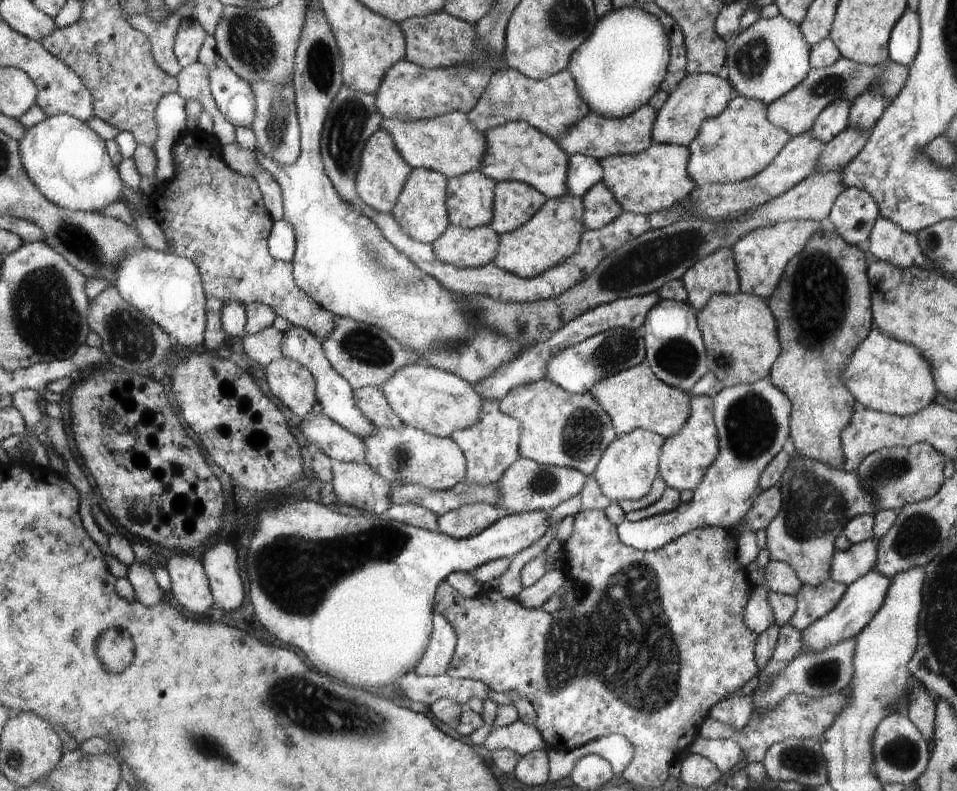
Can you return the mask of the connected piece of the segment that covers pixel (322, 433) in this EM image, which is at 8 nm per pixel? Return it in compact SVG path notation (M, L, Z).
M325 415L303 420L298 435L302 442L318 444L319 450L332 460L352 465L367 464L366 442Z

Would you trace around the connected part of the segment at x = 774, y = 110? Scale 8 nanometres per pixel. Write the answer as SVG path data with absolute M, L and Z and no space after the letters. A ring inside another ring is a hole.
M841 57L831 66L822 69L812 69L807 78L798 87L776 99L774 103L767 105L767 118L772 125L786 130L786 132L791 134L792 138L796 138L807 131L811 131L818 117L836 100L846 100L846 102L853 103L864 92L868 92L868 88L880 86L880 82L882 82L882 86L884 86L882 88L882 96L884 96L888 106L902 94L908 80L910 80L910 68L894 63L892 60L887 65L883 62L875 66L869 66L857 64Z

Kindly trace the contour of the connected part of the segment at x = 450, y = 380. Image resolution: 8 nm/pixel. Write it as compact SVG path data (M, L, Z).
M425 364L410 365L402 368L382 388L390 406L399 414L404 425L415 427L424 433L436 437L451 438L456 431L462 431L479 424L482 416L483 398L475 386L470 385L462 377Z

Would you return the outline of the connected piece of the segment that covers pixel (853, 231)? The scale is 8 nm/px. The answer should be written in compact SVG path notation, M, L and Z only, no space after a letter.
M846 187L833 203L826 226L848 245L857 247L870 237L878 218L878 206L864 190Z

